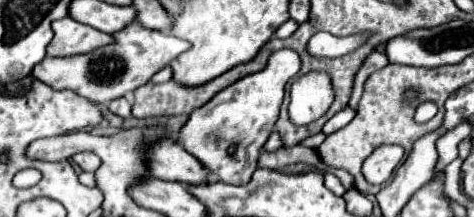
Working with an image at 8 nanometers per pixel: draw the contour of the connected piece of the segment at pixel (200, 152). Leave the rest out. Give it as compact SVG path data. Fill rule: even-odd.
M279 50L273 52L267 66L261 72L247 76L245 80L237 80L223 92L215 94L205 106L195 110L183 128L177 134L177 142L183 148L205 164L213 180L221 180L227 184L247 184L257 170L259 154L267 138L271 136L275 122L279 118L279 108L285 96L285 86L291 78L295 78L301 70L301 60L297 52ZM219 146L219 148L217 148ZM235 146L235 152L229 148Z

